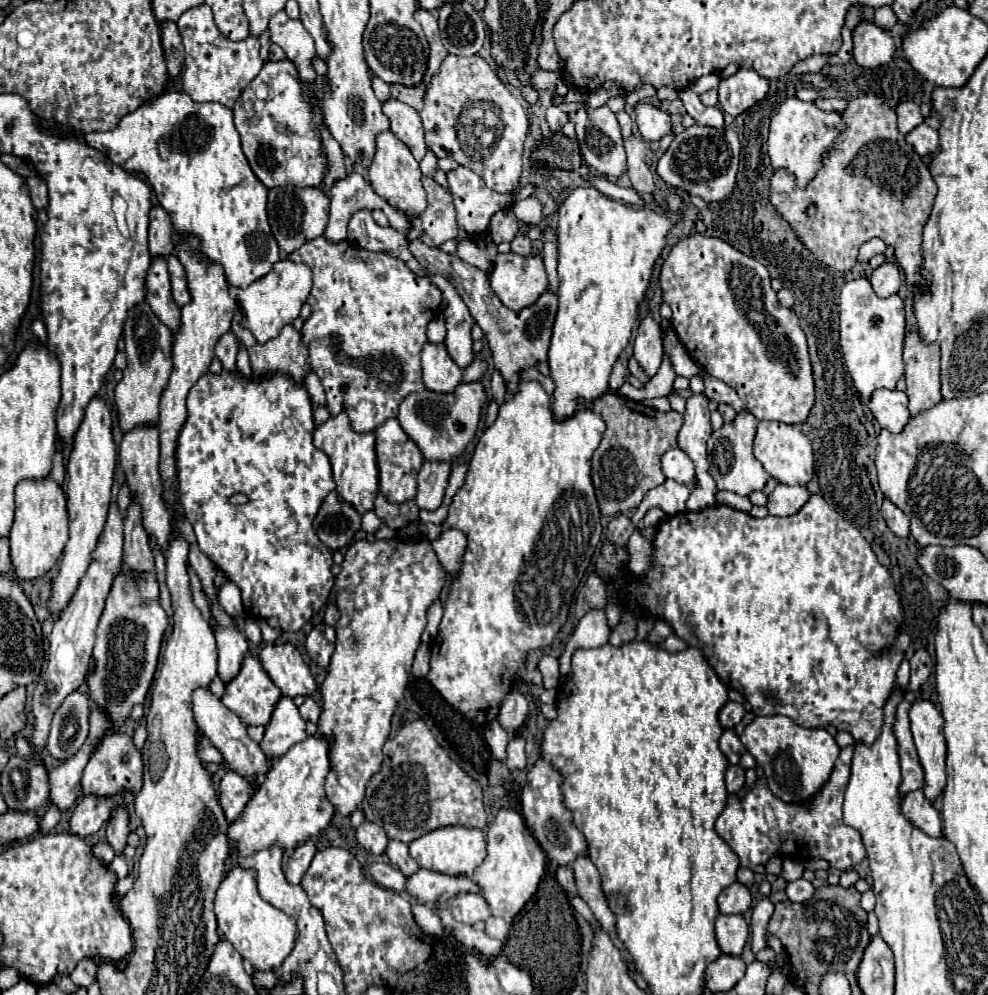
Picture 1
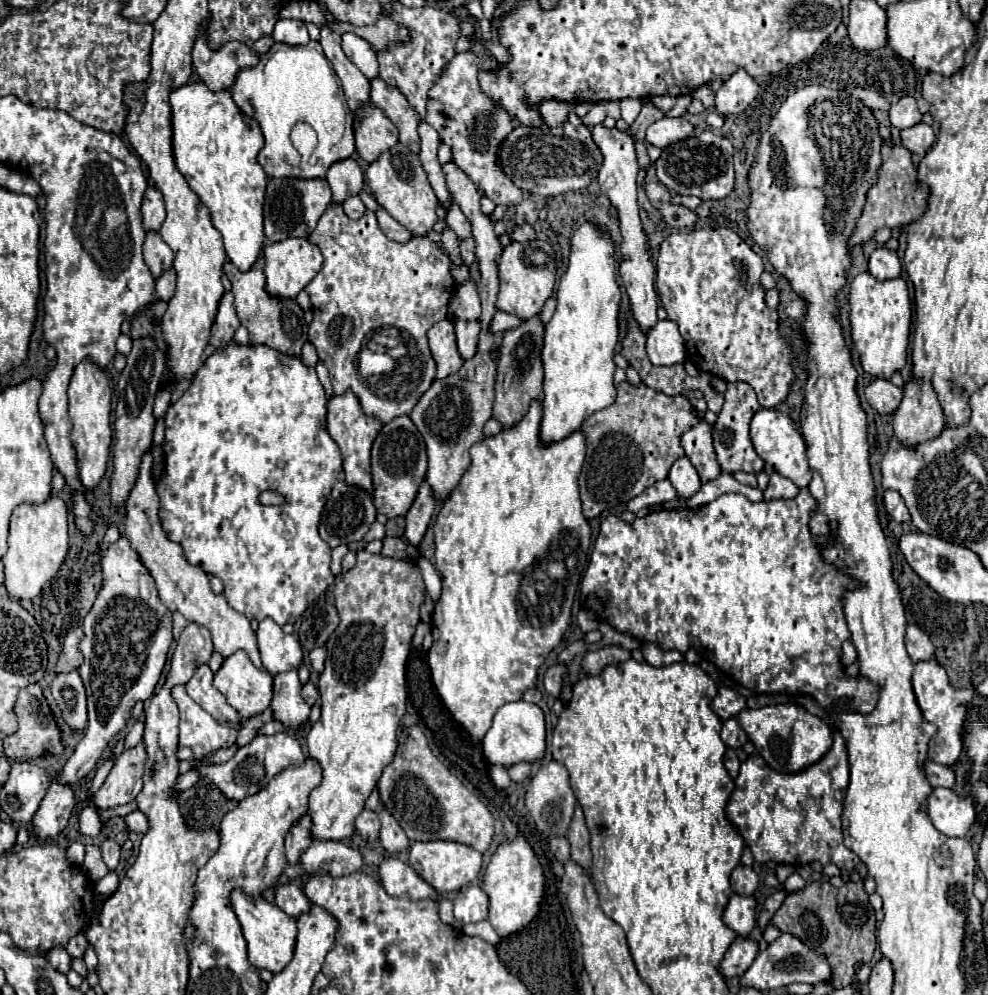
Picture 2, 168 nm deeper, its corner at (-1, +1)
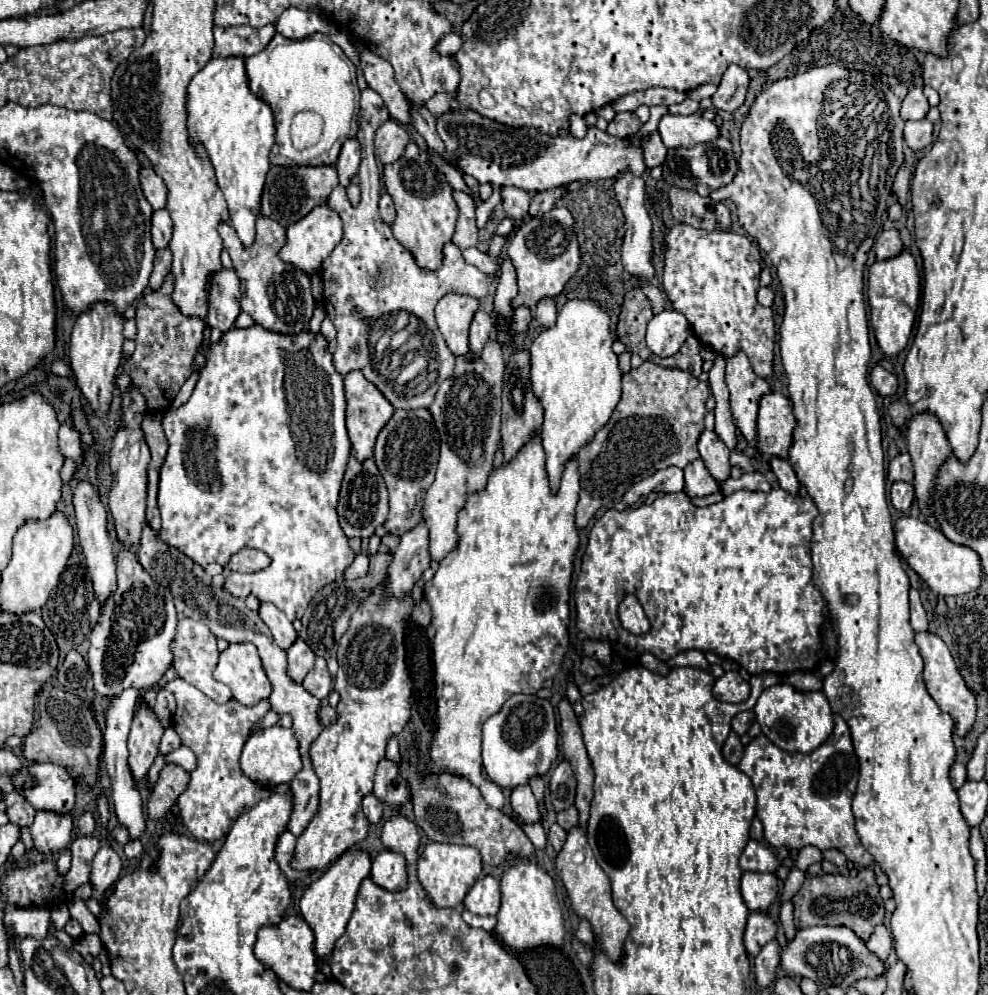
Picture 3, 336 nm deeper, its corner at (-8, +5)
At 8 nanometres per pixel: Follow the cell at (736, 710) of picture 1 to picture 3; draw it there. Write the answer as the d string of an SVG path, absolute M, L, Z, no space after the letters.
M725 672L713 686L713 696L719 702L741 704L749 698L749 684L737 672Z

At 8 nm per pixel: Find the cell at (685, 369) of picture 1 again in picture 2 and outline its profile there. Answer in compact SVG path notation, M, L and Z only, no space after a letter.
M672 320L656 322L646 334L646 354L656 366L672 366L684 360L684 340Z

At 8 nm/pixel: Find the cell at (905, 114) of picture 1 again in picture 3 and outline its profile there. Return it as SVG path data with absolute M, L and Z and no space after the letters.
M911 88L901 104L901 118L903 120L923 120L927 112L929 112L929 104L921 88Z

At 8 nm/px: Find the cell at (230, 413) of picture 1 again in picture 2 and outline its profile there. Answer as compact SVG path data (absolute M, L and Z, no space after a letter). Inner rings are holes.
M230 342L226 348L218 348L204 364L202 368L196 372L192 386L180 396L178 402L174 402L166 416L164 416L164 460L166 460L166 470L162 480L156 486L158 498L160 498L160 524L162 530L166 532L166 536L172 542L178 542L184 550L184 558L186 562L190 562L192 566L202 568L204 572L218 576L224 584L224 596L228 600L228 604L236 610L246 614L250 620L264 620L266 616L272 618L276 624L284 626L286 622L294 624L304 610L310 606L312 600L316 600L316 596L320 596L322 592L326 592L326 588L334 582L334 574L330 572L330 554L332 548L320 538L318 534L318 526L320 526L320 516L326 504L326 498L330 496L330 490L338 478L338 474L342 472L342 456L338 450L338 444L332 440L332 436L326 430L326 392L316 376L316 370L312 366L306 366L298 356L288 356L282 354L266 344L236 344ZM264 490L274 490L282 496L286 496L286 502L282 506L262 506L258 504L258 496Z

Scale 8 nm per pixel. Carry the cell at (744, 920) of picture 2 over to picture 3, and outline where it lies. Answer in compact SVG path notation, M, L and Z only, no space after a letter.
M745 872L741 878L741 896L749 912L765 912L777 896L777 878L773 874Z

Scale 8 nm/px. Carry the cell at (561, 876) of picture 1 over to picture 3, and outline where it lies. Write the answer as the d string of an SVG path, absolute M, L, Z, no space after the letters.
M575 806L573 808L569 808L569 810L565 810L565 812L559 812L557 814L557 824L563 828L563 830L571 830L571 828L575 828L577 826L577 810L575 810Z

